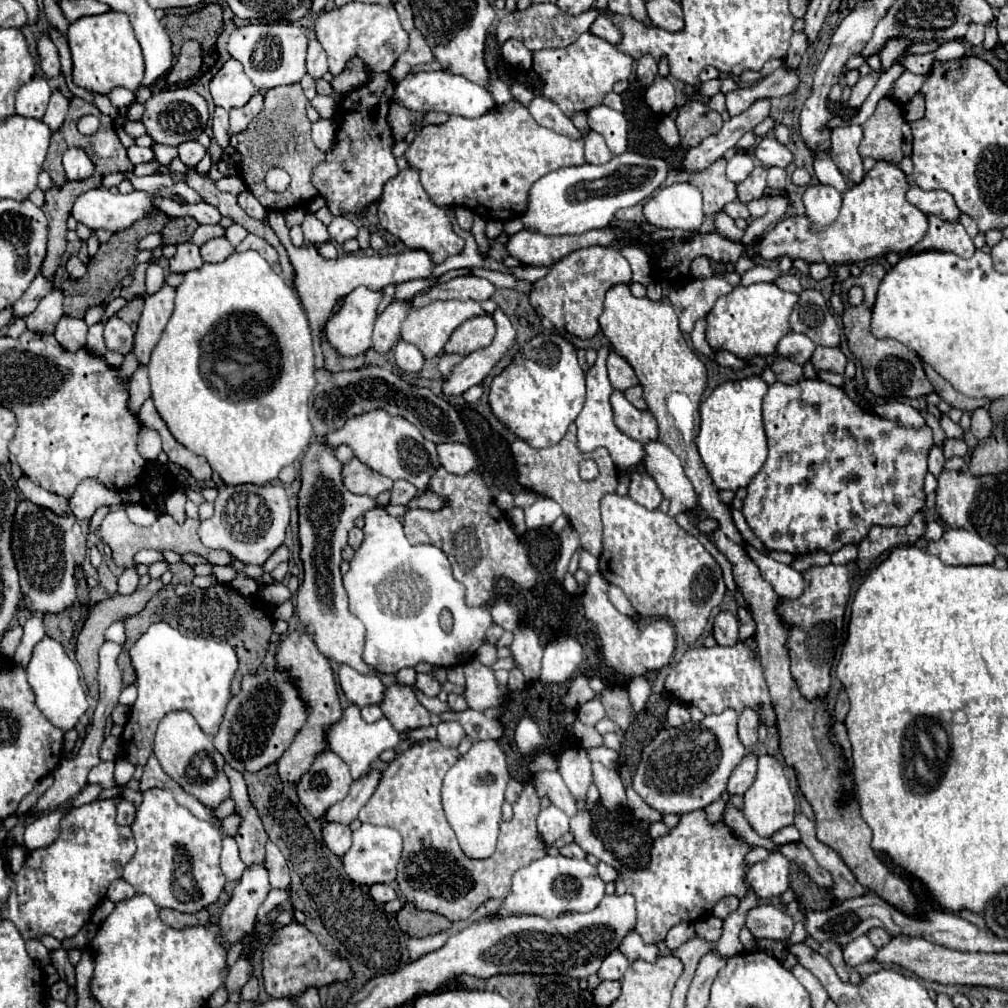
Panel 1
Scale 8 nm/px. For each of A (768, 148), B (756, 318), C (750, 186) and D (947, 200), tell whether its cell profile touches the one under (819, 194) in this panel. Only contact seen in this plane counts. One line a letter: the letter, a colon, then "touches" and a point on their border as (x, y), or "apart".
A: apart
B: apart
C: apart
D: apart

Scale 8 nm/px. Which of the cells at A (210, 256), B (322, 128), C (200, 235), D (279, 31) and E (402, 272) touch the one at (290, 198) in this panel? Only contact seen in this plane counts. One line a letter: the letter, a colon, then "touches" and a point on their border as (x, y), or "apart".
A: apart
B: touches (314, 143)
C: apart
D: touches (281, 85)
E: touches (275, 211)

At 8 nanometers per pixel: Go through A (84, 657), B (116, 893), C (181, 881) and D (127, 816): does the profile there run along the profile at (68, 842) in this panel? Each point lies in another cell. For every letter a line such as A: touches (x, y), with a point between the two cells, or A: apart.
A: apart
B: touches (110, 883)
C: touches (133, 854)
D: touches (116, 821)

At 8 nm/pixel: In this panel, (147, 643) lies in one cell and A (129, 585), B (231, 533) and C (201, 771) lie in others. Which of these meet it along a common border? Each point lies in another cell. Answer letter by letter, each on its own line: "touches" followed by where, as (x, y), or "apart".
A: apart
B: apart
C: touches (179, 710)

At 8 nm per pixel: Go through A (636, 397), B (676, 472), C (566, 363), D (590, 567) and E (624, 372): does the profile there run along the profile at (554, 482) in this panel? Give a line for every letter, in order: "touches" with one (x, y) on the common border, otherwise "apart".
A: apart
B: apart
C: touches (545, 446)
D: touches (590, 553)
E: apart

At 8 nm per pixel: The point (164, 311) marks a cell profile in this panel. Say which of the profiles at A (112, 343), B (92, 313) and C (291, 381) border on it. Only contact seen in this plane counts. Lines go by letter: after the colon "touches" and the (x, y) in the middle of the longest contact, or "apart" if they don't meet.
A: touches (133, 339)
B: apart
C: touches (164, 327)

